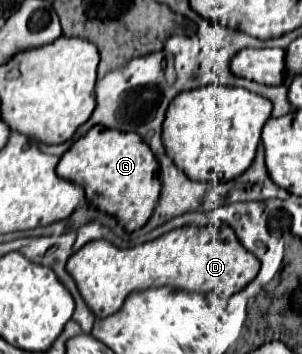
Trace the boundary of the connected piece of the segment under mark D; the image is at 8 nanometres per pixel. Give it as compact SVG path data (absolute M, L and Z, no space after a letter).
M229 225L217 229L181 227L131 249L117 249L109 241L91 241L69 257L67 273L75 279L85 305L101 319L117 313L129 293L163 285L195 293L215 291L219 297L231 297L255 279L259 261L239 243Z

